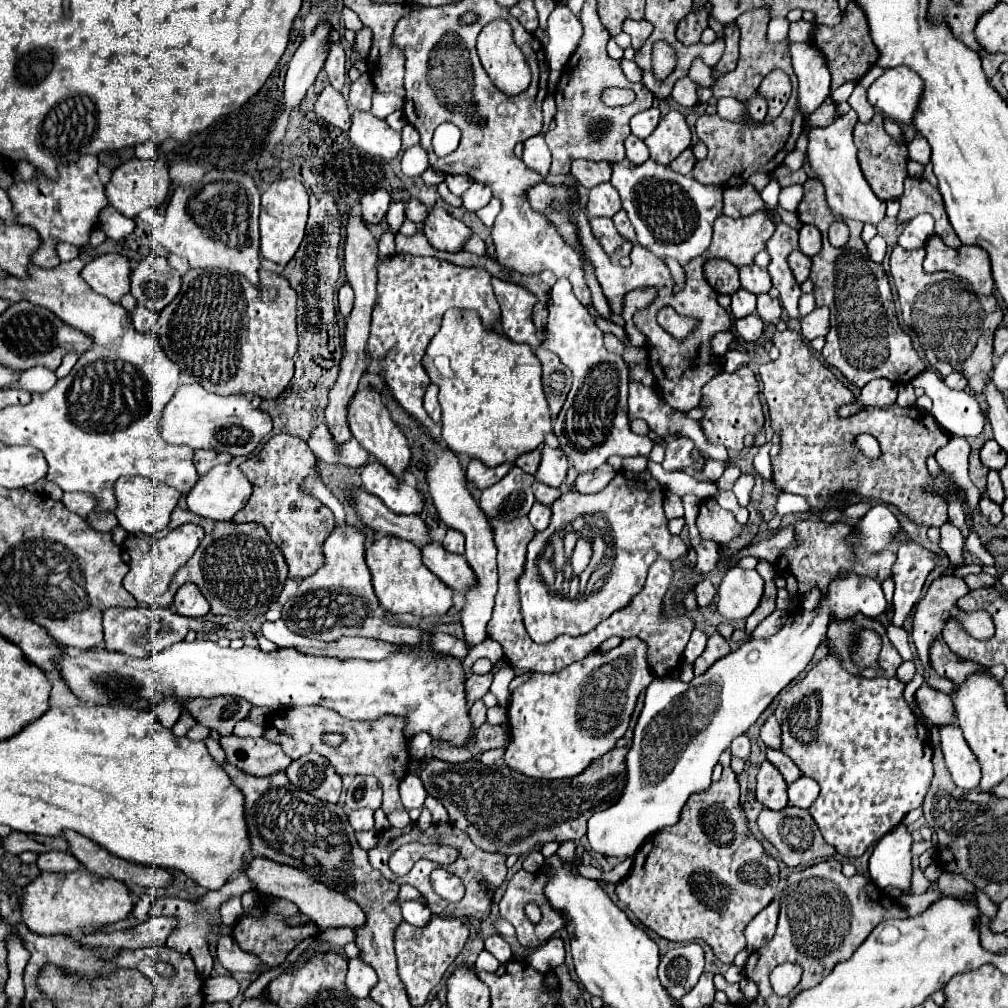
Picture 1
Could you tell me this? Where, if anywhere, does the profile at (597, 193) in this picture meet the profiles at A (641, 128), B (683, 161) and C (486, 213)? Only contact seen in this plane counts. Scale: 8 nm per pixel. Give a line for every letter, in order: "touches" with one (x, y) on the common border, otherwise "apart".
A: apart
B: apart
C: apart

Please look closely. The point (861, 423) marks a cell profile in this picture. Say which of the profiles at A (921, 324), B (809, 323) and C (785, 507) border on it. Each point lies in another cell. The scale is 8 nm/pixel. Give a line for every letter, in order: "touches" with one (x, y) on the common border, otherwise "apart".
A: apart
B: touches (803, 338)
C: touches (802, 497)

